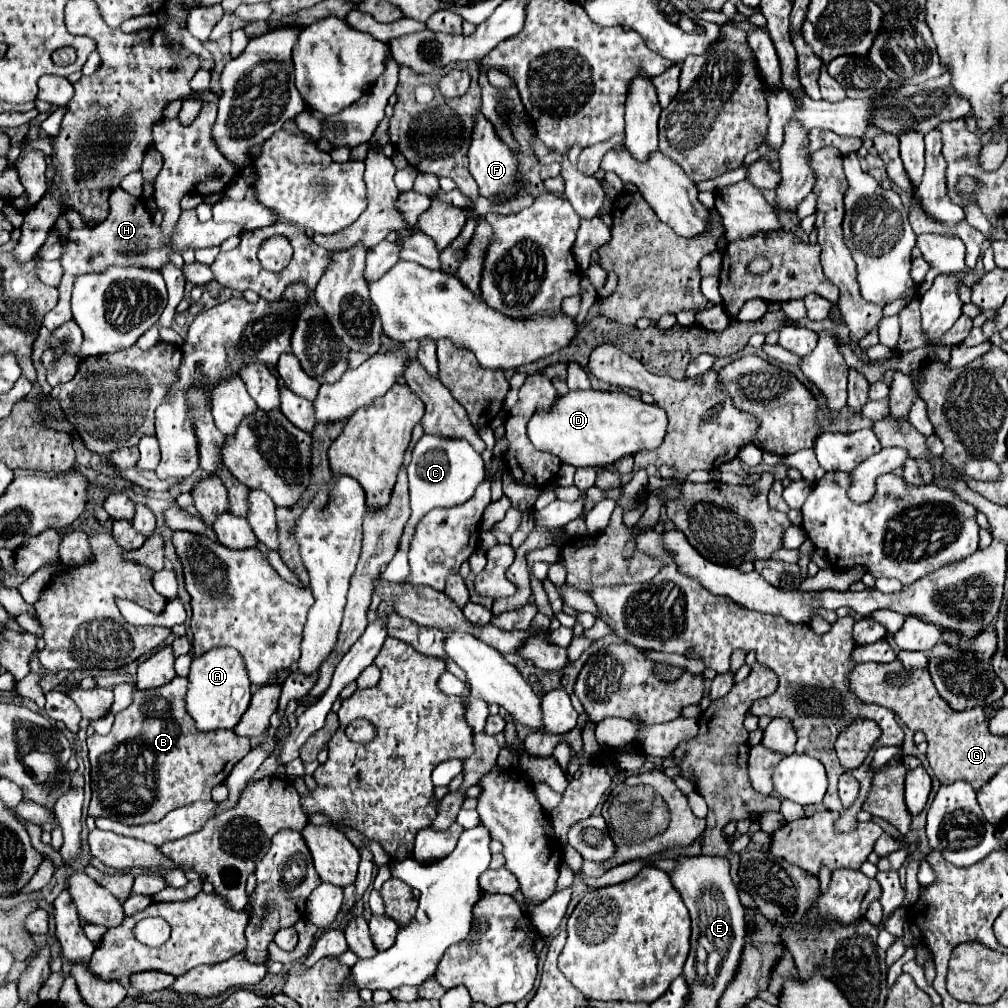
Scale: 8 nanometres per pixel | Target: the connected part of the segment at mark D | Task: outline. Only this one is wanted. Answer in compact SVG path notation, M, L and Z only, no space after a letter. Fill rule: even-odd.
M580 390L560 396L550 412L536 412L528 422L530 442L544 452L556 454L570 466L610 466L640 450L654 450L662 444L668 428L666 412L624 392Z

